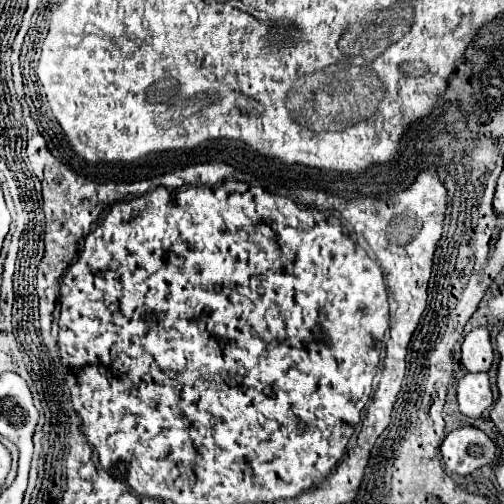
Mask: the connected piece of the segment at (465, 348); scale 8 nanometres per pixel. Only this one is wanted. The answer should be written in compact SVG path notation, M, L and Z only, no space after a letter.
M486 327L480 329L472 329L464 341L462 341L462 359L460 363L472 371L488 371L494 359L494 351L492 351L492 343L490 343L490 335Z

